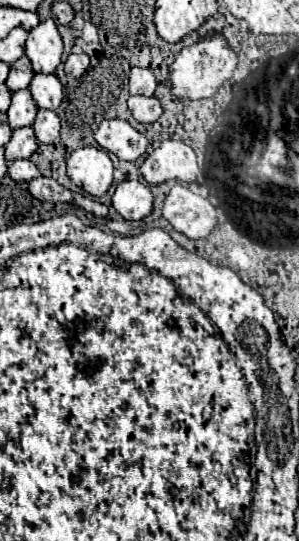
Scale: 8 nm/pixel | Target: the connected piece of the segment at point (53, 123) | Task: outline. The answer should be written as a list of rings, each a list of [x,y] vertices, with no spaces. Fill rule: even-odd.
[[[38,109],[36,121],[34,121],[34,133],[38,143],[44,143],[44,145],[56,143],[60,137],[60,117],[50,109]]]

